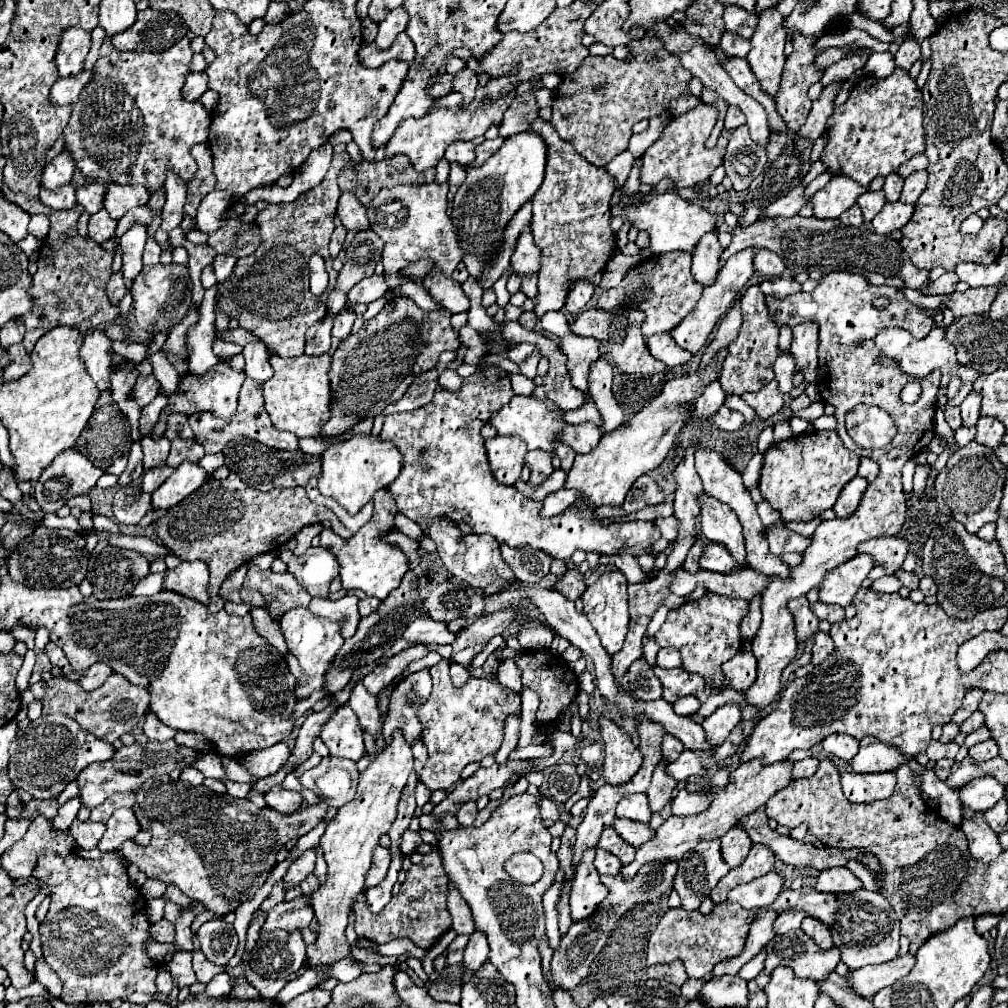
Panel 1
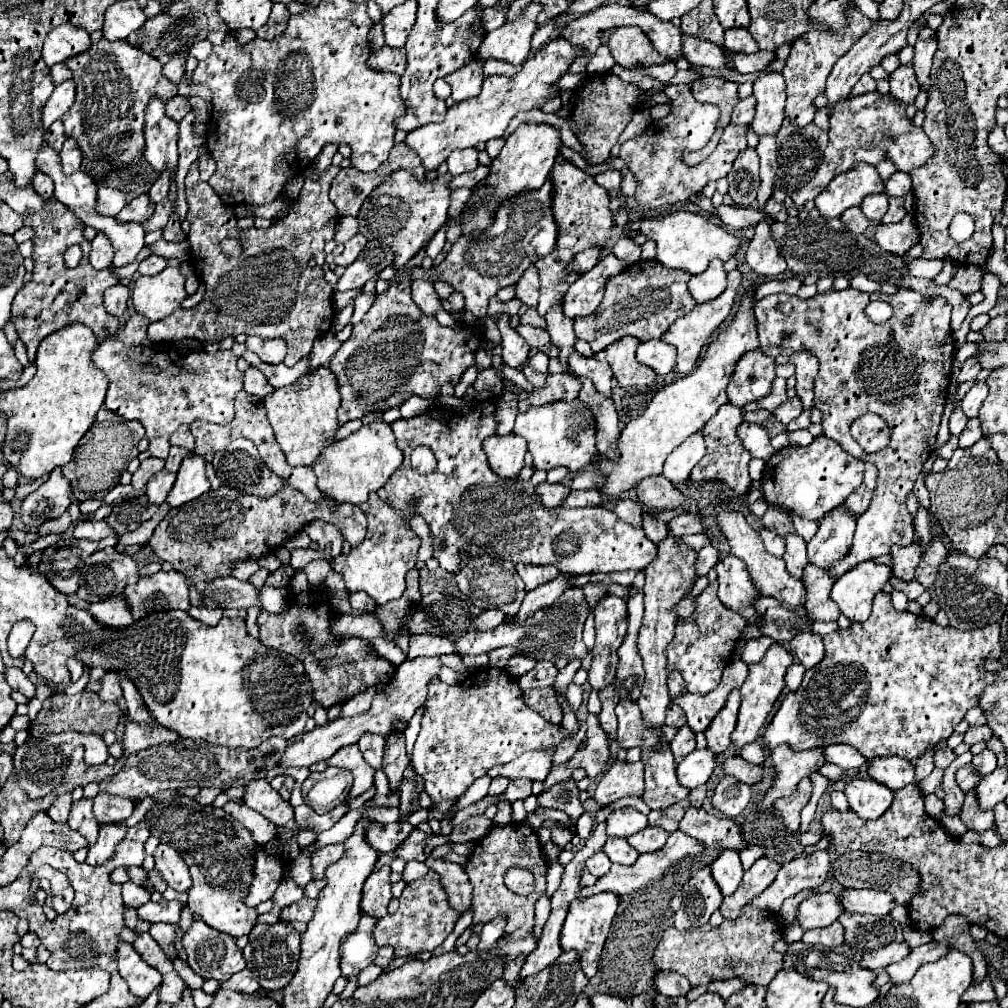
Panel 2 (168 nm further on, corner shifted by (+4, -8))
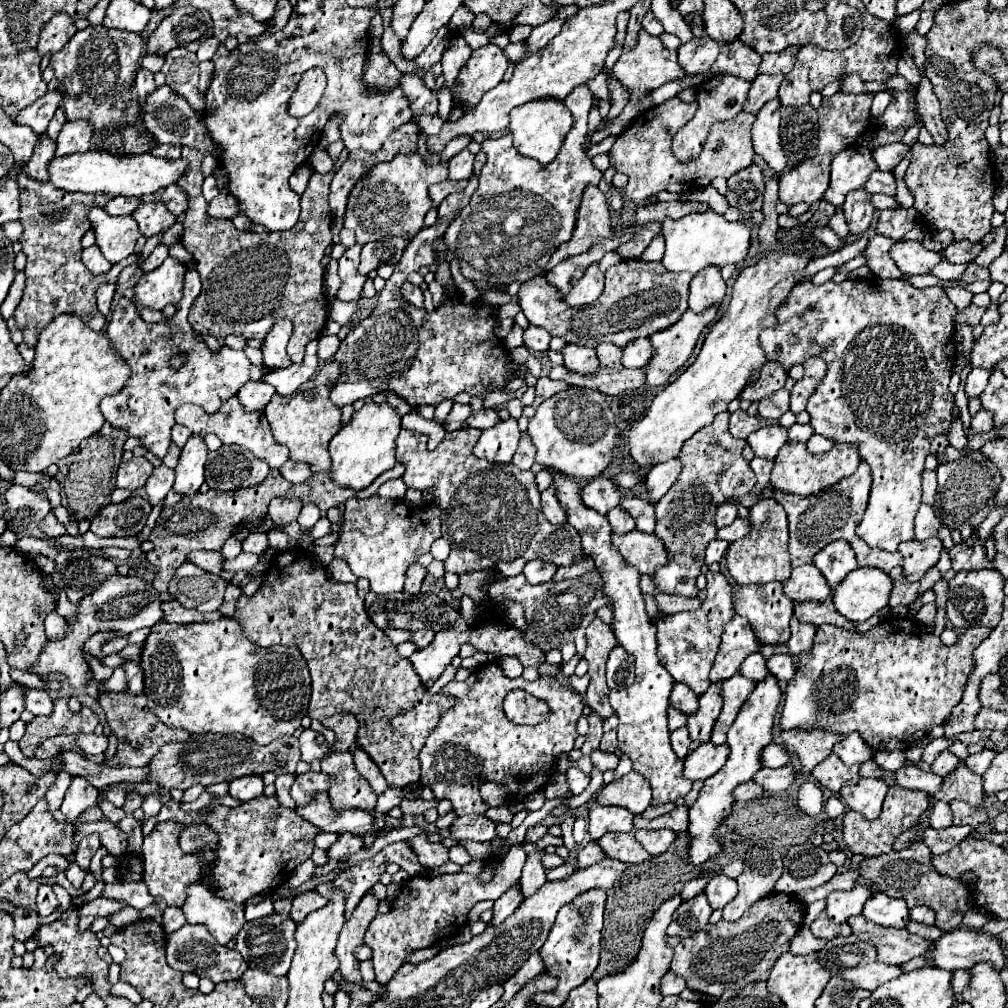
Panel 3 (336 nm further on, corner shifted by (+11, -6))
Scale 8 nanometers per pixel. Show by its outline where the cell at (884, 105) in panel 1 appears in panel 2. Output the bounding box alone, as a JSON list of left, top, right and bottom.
[791,91,933,207]

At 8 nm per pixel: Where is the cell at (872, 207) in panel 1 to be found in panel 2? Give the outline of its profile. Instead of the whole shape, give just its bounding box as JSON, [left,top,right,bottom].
[859,193,887,221]

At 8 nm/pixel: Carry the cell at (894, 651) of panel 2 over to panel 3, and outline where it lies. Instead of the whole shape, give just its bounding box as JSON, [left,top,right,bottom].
[780,617,992,751]

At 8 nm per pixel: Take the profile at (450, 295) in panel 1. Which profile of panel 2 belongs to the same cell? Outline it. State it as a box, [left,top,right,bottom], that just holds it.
[411,281,443,315]

